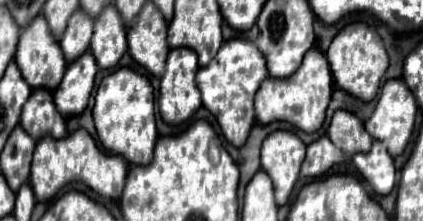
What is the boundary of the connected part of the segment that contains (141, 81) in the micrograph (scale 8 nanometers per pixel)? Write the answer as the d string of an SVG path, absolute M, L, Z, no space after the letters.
M118 68L116 72L102 78L94 98L94 124L98 138L104 148L124 156L130 164L146 166L152 162L154 144L158 140L154 122L154 90L148 78L134 72L132 68Z

